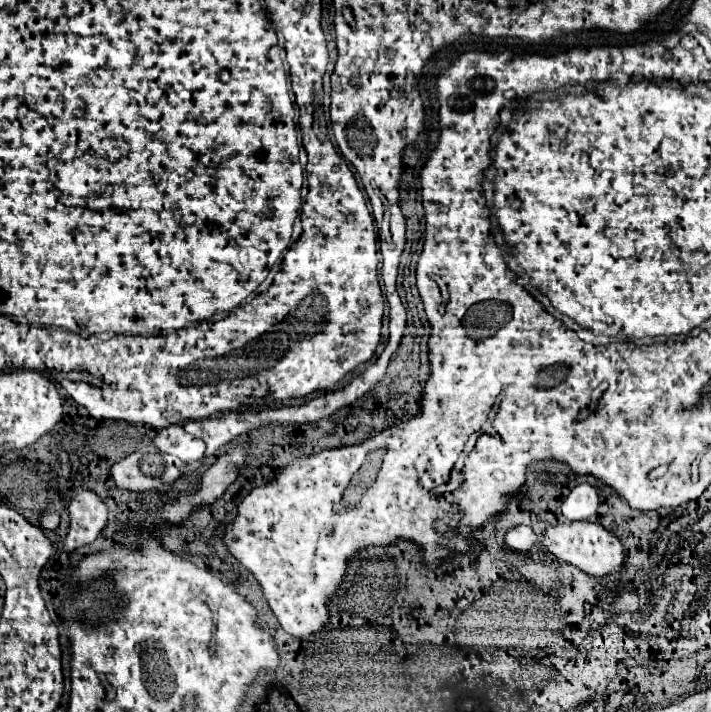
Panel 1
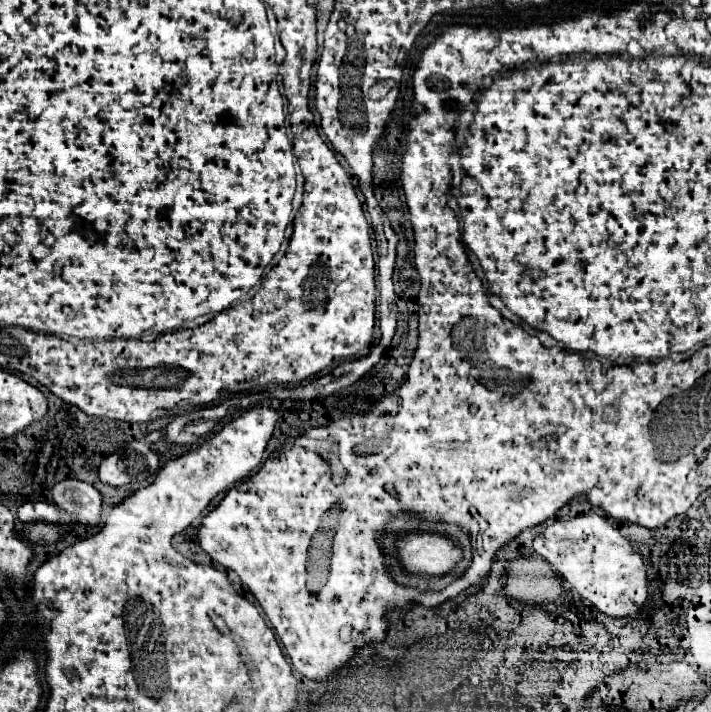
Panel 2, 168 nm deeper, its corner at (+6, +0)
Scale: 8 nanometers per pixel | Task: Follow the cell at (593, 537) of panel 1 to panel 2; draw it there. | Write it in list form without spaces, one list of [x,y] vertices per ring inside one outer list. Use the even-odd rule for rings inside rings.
[[[594,510],[570,520],[554,520],[534,538],[532,548],[536,554],[546,558],[582,598],[590,600],[592,606],[608,616],[638,618],[642,608],[648,604],[646,566],[642,556],[634,552],[630,542]]]

